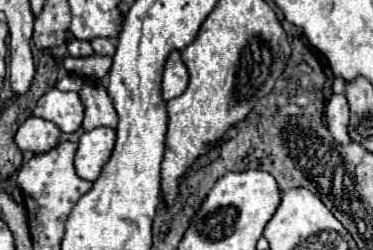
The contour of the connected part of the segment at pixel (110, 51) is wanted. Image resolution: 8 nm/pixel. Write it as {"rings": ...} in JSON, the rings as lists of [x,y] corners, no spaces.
{"rings":[[[108,37],[108,39],[92,39],[90,45],[94,47],[94,53],[98,55],[114,55],[116,49],[116,37]]]}

